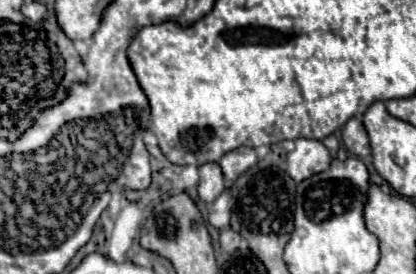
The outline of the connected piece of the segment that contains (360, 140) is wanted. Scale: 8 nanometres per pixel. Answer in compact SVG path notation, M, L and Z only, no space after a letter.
M351 117L345 127L343 127L343 133L341 133L341 139L347 147L349 153L357 155L357 157L367 157L371 153L371 147L369 147L369 135L363 127L363 121L357 119L357 117Z

